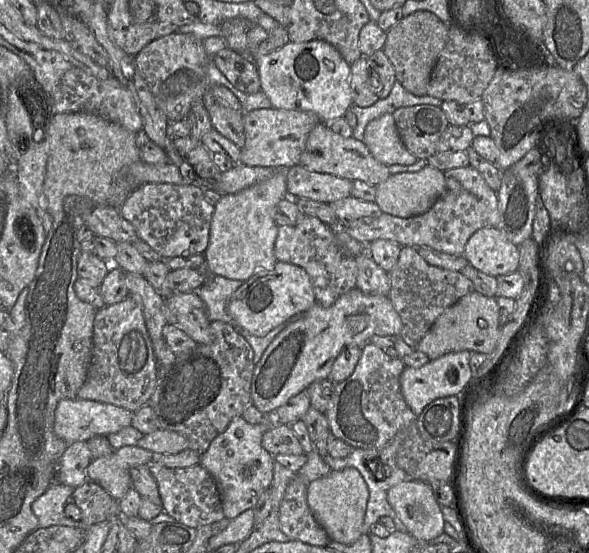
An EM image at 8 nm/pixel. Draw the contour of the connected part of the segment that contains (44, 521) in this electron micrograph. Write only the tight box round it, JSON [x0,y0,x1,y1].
[32,481,79,528]

